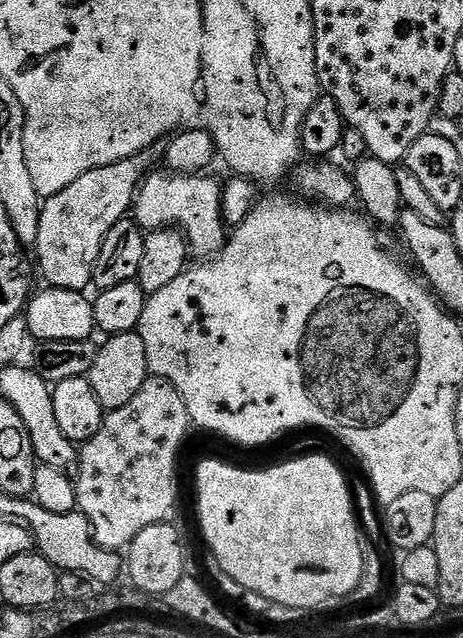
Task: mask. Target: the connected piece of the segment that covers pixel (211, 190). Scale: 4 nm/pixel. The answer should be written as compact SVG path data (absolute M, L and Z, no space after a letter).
M156 172L148 173L147 177L143 179L135 196L135 205L133 207L134 221L138 222L143 227L144 231L150 232L153 230L165 230L168 228L178 228L183 231L185 237L187 237L187 245L192 255L200 254L198 257L203 260L210 259L212 256L219 253L223 249L225 241L225 223L223 221L222 214L219 213L221 208L221 198L223 196L223 187L219 182L215 183L213 179L207 178L211 176L204 176L203 174L177 174L174 172L162 172L163 174L155 174Z

